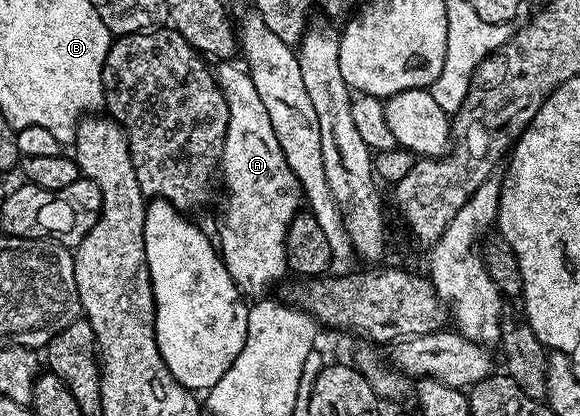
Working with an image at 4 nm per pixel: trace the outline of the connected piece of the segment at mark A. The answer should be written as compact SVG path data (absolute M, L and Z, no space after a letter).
M220 63L214 69L216 83L228 108L226 139L219 164L228 198L224 201L224 218L220 221L218 252L241 294L264 295L268 285L275 286L281 280L279 277L289 272L288 228L301 212L302 190L282 155L270 115L266 115L252 76L241 66L239 69L232 64L236 63Z

